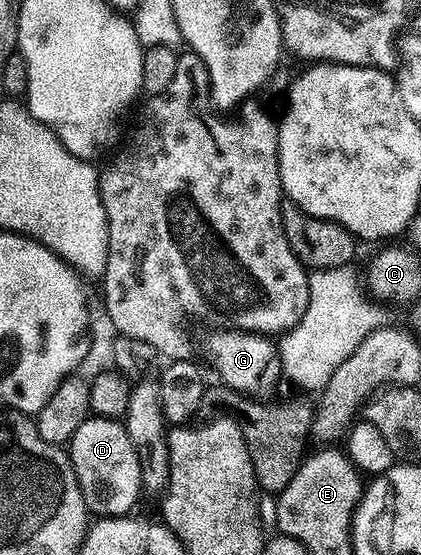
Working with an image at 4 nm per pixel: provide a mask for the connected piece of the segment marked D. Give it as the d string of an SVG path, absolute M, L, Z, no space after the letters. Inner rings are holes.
M92 415L73 434L69 445L71 465L88 509L96 517L128 515L144 491L143 471L139 456L129 438L126 427L119 420L106 420L103 416Z

